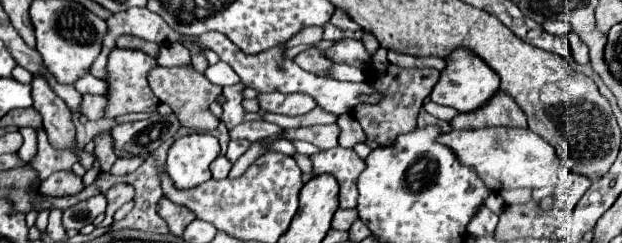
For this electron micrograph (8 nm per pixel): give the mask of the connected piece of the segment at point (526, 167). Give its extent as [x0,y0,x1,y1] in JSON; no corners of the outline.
[437,127,559,191]

